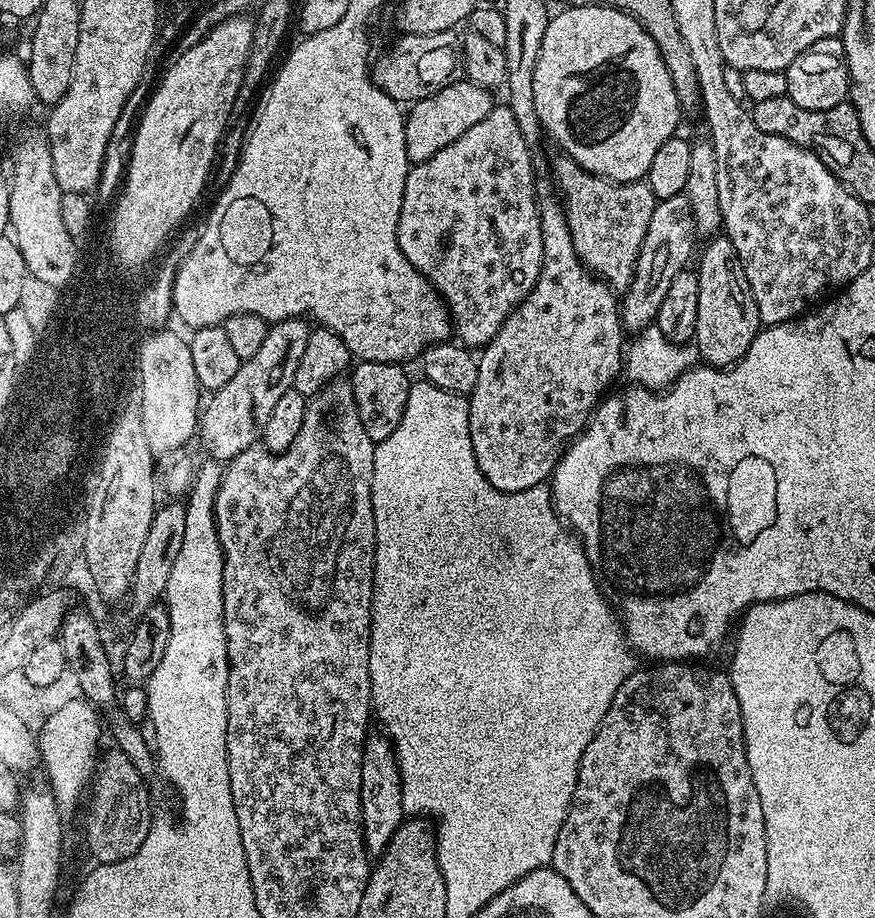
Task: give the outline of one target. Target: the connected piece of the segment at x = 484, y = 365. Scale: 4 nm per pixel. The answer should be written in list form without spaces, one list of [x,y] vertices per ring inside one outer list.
[[[537,179],[536,198],[540,206],[542,254],[544,255],[542,270],[538,274],[538,282],[534,282],[534,286],[527,298],[514,309],[510,314],[510,318],[498,330],[498,334],[494,334],[494,338],[490,343],[484,345],[479,353],[478,386],[474,386],[474,390],[467,397],[470,442],[474,446],[474,458],[478,462],[478,470],[482,470],[482,474],[486,478],[486,482],[490,482],[490,486],[494,486],[503,492],[525,492],[534,486],[545,483],[551,477],[565,449],[583,432],[588,421],[591,420],[592,413],[595,412],[597,404],[604,399],[606,393],[613,387],[613,385],[611,386],[612,379],[619,372],[621,375],[622,356],[620,360],[620,347],[623,346],[624,339],[626,339],[620,322],[620,305],[617,293],[609,288],[599,276],[593,276],[589,272],[588,267],[578,258],[574,248],[574,238],[570,236],[570,226],[566,222],[564,205],[554,195],[554,184],[551,179]]]

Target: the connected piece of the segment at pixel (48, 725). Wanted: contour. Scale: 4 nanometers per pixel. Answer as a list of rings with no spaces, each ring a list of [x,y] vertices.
[[[73,698],[71,702],[58,708],[45,722],[39,735],[42,768],[48,776],[47,785],[58,806],[60,823],[68,826],[76,814],[76,802],[84,788],[89,785],[95,764],[96,748],[102,732],[102,722],[97,709],[83,698]]]

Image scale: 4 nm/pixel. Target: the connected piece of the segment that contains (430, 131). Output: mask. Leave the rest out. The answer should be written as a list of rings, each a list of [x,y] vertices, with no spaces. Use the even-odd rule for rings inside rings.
[[[462,79],[446,86],[438,94],[430,98],[422,98],[407,109],[404,118],[404,129],[406,130],[406,154],[412,164],[426,162],[426,158],[434,158],[438,150],[450,146],[454,138],[462,138],[470,126],[482,122],[486,114],[494,107],[493,93],[487,88],[471,84],[468,79]]]

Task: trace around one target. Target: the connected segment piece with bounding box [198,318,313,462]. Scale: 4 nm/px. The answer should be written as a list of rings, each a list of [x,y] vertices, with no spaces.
[[[304,318],[280,320],[271,325],[254,358],[242,360],[238,374],[207,397],[208,405],[206,400],[199,413],[198,442],[211,459],[227,462],[261,443],[274,405],[282,394],[293,391],[294,374],[298,374],[298,361],[306,350],[312,329],[313,325]]]

